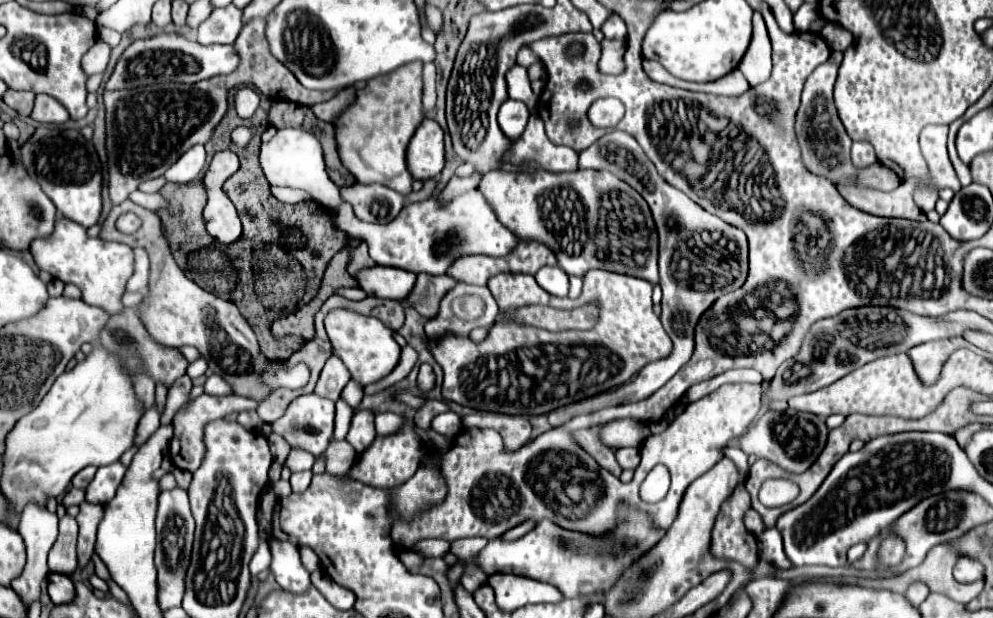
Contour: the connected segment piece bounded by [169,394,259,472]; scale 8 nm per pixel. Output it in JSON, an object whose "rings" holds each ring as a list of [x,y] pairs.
{"rings":[[[227,394],[223,398],[217,398],[217,396],[199,396],[191,402],[189,410],[185,412],[177,412],[175,418],[173,418],[173,426],[175,426],[175,434],[169,442],[169,452],[171,452],[171,460],[177,468],[181,470],[189,470],[189,472],[195,472],[203,458],[205,458],[205,442],[203,442],[203,436],[205,436],[205,426],[213,420],[221,420],[221,418],[227,418],[231,414],[239,414],[243,410],[257,410],[257,402],[251,400],[251,398],[243,398],[243,396],[237,396],[237,394]]]}

